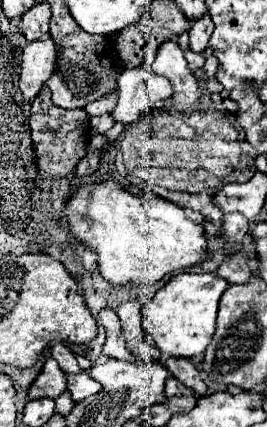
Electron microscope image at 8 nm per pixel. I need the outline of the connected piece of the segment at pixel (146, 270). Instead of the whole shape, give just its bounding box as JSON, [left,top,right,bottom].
[63,179,207,285]

